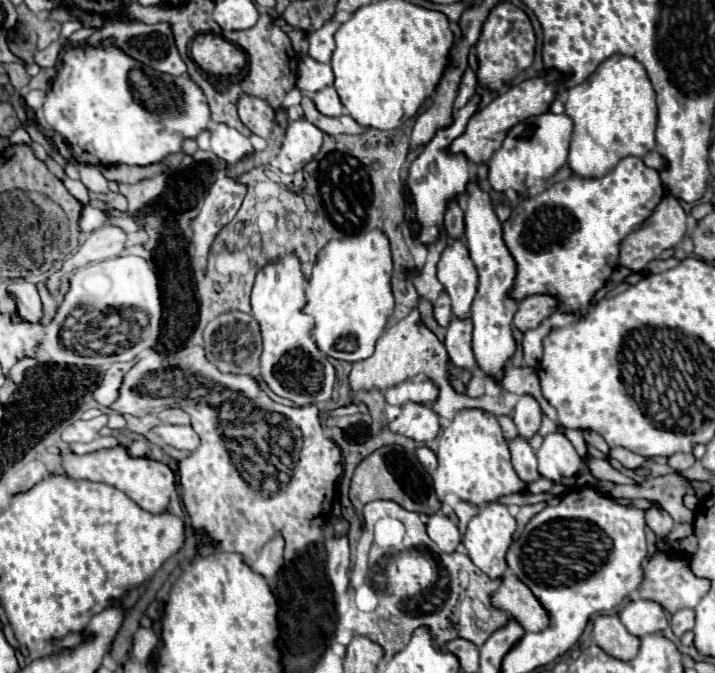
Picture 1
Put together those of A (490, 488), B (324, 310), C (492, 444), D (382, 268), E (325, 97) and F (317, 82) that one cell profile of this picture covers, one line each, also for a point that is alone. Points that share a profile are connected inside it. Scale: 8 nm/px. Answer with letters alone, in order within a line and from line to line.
A C
B D
E
F

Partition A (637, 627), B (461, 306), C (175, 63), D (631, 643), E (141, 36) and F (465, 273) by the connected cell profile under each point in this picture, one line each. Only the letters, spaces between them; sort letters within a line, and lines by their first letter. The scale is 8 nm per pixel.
A
B F
C E
D

